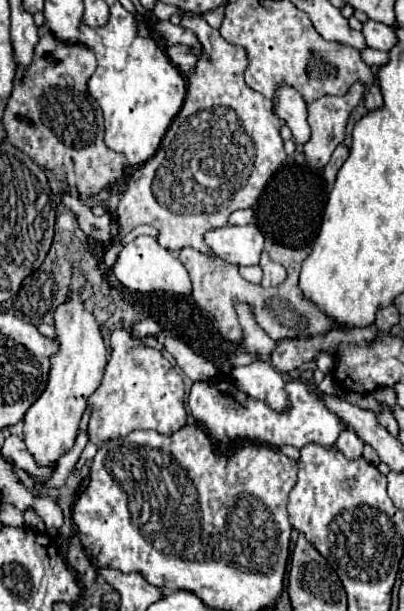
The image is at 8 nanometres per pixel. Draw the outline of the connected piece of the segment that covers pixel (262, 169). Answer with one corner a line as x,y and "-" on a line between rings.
182,17
180,25
192,31
200,43
200,47
190,49
190,53
196,57
196,65
194,73
186,77
186,99
180,113
168,127
154,157
138,165
130,175
126,191
122,193
122,199
116,207
116,221
120,225
120,233
112,241
120,243
138,225
152,225
156,227
156,239
164,249
178,253
184,247
190,247
208,257
214,257
212,249
204,241
204,235
212,229
226,227
232,211
254,207
268,179
286,161
282,137
278,133
284,121
276,119
276,115
272,113
270,99
252,91
244,83
242,73
248,65
248,59
242,47
230,45
226,39
222,39
218,29
212,29
202,17

